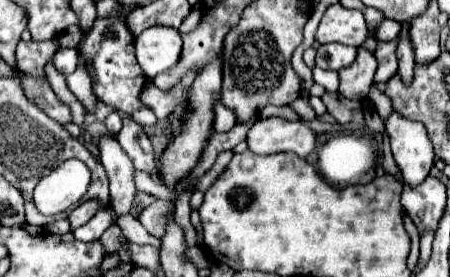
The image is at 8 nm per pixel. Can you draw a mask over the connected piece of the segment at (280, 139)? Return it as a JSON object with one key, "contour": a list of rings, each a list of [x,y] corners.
{"contour":[[[259,118],[247,132],[249,150],[255,154],[277,154],[277,152],[295,152],[301,158],[307,158],[315,148],[313,130],[297,120],[287,122],[283,118]]]}

